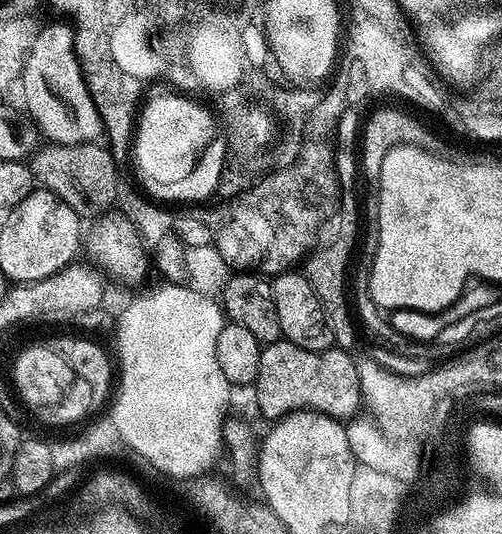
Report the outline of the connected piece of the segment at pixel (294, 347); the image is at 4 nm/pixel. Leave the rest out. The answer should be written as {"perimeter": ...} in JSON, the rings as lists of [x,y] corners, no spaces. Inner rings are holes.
{"perimeter":[[[284,340],[262,345],[259,376],[253,386],[265,420],[283,418],[296,410],[317,410],[338,420],[349,420],[363,406],[354,357],[340,348],[307,352],[307,348]]]}

